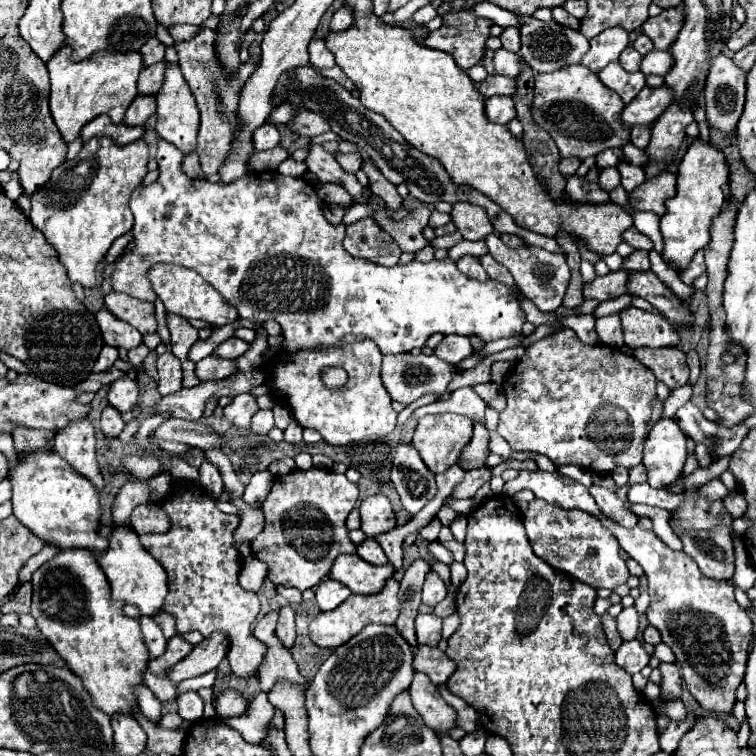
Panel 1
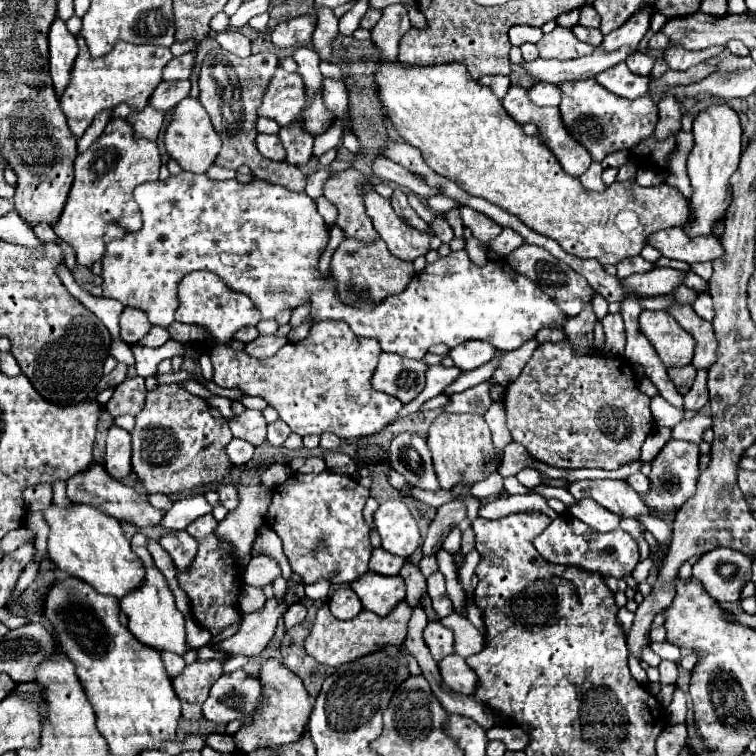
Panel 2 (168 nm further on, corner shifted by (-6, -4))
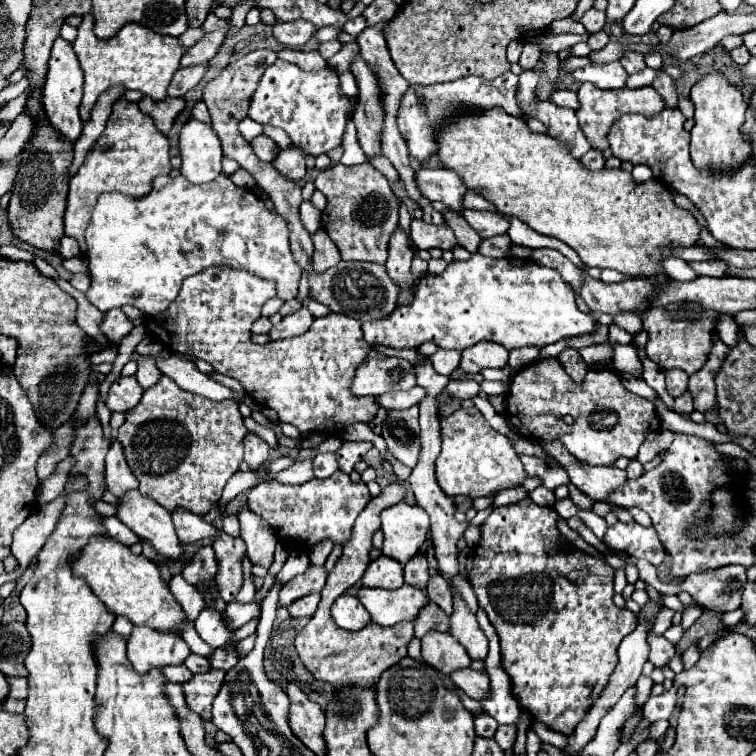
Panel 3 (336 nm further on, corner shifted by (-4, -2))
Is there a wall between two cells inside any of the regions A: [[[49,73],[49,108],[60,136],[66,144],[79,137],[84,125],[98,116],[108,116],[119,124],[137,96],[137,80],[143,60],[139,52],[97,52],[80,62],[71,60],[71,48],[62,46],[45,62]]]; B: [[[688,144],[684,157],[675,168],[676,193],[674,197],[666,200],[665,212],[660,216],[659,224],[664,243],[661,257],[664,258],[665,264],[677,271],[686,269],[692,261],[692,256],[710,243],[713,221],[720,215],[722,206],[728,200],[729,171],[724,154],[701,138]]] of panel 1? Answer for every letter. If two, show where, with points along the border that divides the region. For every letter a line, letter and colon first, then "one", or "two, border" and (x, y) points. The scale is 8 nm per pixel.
A: one
B: one

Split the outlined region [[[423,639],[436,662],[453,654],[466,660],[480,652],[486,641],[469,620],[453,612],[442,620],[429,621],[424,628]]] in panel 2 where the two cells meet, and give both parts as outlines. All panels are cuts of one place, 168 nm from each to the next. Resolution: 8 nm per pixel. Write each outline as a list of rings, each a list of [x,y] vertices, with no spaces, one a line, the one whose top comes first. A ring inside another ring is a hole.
[[[453,613],[440,620],[442,625],[452,629],[455,636],[455,654],[465,659],[480,652],[485,638],[480,636],[469,620]]]
[[[429,621],[423,631],[423,639],[434,661],[445,660],[455,654],[455,636],[452,629],[439,621]]]

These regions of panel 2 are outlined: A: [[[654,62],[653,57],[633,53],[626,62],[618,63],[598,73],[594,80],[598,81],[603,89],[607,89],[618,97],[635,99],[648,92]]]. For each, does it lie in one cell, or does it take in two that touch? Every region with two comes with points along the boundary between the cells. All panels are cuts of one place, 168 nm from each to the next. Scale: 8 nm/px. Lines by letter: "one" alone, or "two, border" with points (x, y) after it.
A: two, border (626, 62), (625, 65), (632, 72), (649, 76)

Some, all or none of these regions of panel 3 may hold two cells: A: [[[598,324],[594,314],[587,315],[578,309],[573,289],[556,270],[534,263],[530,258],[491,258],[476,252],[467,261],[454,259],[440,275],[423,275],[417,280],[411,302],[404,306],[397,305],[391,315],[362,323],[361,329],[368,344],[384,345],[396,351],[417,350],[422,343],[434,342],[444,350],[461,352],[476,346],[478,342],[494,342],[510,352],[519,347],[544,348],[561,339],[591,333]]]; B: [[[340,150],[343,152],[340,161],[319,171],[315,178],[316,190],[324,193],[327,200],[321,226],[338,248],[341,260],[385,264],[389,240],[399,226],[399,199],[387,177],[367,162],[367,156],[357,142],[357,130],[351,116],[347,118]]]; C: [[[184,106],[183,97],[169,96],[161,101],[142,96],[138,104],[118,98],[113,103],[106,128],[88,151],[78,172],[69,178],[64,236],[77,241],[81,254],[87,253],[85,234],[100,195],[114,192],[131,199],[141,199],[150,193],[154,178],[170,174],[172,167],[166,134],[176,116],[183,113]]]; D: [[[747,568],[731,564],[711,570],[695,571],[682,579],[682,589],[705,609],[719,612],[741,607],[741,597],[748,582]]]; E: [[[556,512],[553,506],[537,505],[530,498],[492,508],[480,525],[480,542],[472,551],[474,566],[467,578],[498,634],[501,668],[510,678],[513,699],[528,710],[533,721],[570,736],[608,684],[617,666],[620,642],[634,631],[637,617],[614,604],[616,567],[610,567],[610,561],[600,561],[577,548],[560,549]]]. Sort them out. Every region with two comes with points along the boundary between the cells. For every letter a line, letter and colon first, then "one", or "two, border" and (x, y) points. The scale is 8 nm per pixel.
A: one
B: two, border (338, 162), (344, 164), (366, 162)
C: two, border (138, 104), (137, 107), (153, 122), (155, 128), (165, 134)
D: one
E: one

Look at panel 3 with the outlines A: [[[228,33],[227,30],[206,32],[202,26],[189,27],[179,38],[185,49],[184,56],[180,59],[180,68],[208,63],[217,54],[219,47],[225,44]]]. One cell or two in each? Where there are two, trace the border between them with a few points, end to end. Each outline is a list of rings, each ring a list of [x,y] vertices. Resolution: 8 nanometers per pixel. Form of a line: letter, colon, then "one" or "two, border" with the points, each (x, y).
A: two, border (206, 32), (196, 41), (185, 50)

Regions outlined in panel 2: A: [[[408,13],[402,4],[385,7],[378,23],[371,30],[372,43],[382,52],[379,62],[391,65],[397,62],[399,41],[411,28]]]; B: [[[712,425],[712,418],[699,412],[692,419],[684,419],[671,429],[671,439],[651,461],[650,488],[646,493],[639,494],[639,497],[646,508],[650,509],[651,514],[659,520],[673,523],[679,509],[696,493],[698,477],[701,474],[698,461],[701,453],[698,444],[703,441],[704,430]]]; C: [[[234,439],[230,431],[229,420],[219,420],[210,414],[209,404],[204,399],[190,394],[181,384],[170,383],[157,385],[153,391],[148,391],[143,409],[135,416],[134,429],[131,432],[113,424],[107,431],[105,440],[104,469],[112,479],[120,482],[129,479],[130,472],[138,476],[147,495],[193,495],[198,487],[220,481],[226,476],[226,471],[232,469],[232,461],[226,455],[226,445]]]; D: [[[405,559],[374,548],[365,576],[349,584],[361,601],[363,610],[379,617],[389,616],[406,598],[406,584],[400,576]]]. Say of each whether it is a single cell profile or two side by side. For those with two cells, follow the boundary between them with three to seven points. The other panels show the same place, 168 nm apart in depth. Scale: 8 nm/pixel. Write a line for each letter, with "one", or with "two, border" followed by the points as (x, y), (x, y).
A: one
B: two, border (671, 438), (686, 439), (697, 444)
C: two, border (130, 432), (130, 463), (132, 470)
D: two, border (369, 571), (376, 572), (379, 575), (399, 574)

